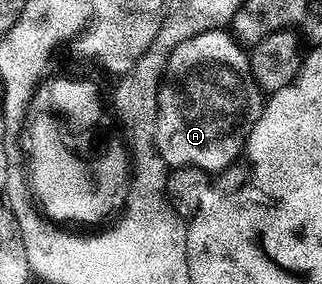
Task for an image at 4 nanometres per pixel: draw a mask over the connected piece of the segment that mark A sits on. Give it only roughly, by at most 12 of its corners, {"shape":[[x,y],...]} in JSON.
{"shape":[[208,30],[171,52],[153,141],[216,176],[266,95],[246,47]]}

